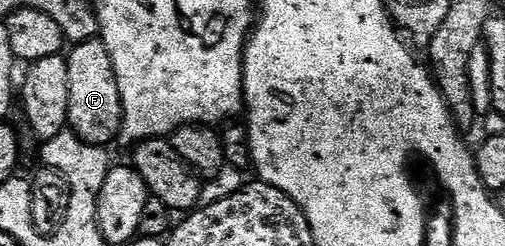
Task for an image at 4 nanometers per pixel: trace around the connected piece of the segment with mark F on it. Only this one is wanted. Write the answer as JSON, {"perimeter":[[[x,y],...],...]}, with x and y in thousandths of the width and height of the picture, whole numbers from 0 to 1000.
{"perimeter":[[[196,146],[152,171],[141,199],[131,220],[139,325],[135,512],[170,585],[220,598],[220,577],[228,581],[236,565],[238,512],[246,496],[242,390],[234,374],[226,244],[218,244],[218,211],[210,211],[210,179]]]}

